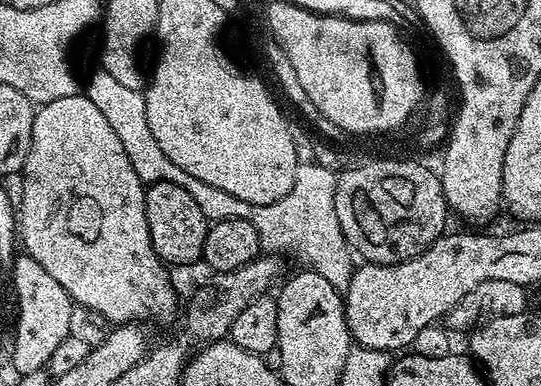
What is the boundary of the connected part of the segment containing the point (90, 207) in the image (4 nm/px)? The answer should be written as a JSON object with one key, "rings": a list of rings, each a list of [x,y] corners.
{"rings":[[[87,95],[57,98],[57,102],[49,102],[36,111],[33,122],[33,142],[29,150],[29,158],[21,173],[22,180],[23,197],[17,200],[17,236],[21,241],[22,251],[32,256],[37,262],[41,262],[41,266],[45,266],[45,271],[56,282],[61,282],[61,286],[76,305],[86,308],[89,312],[99,312],[115,326],[144,322],[143,320],[167,320],[178,308],[180,311],[181,300],[179,304],[178,298],[175,297],[175,288],[167,277],[168,265],[164,264],[163,259],[153,250],[149,238],[149,222],[145,218],[145,185],[137,178],[137,170],[133,170],[133,162],[129,162],[129,154],[125,154],[125,146],[121,146],[121,138],[117,138],[105,114],[101,114],[101,110],[97,110],[97,106],[89,102]]]}

